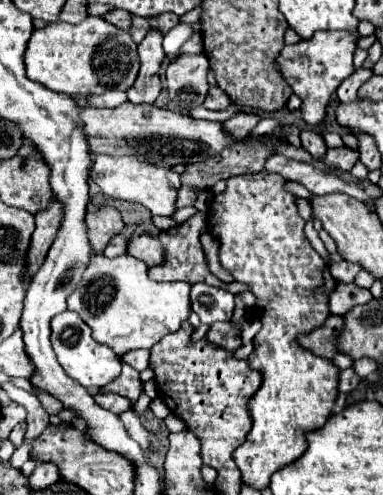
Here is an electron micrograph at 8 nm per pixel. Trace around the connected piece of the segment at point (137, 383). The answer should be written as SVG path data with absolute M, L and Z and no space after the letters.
M121 361L121 373L119 373L119 377L117 377L117 381L111 381L109 385L105 385L105 389L101 389L101 391L107 391L107 393L119 393L119 395L123 395L123 397L129 397L133 403L137 401L137 397L141 395L141 379L139 379L139 373L135 371L135 369L129 369L129 365L125 365L125 361Z

